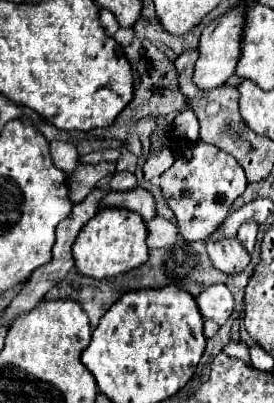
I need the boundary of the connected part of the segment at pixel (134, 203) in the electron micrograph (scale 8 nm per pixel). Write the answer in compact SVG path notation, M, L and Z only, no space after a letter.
M133 188L127 192L109 192L99 200L99 210L101 208L125 208L131 212L137 212L145 222L155 218L155 200L153 196L143 190L143 188Z

